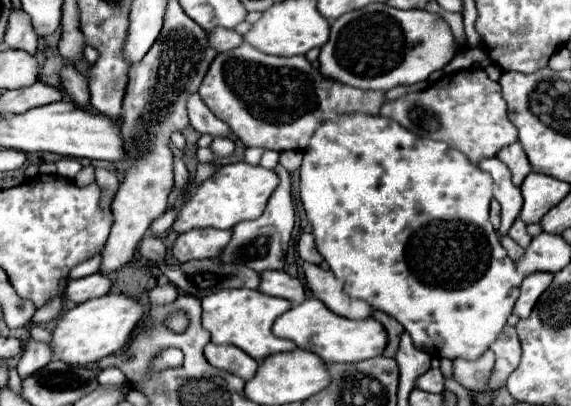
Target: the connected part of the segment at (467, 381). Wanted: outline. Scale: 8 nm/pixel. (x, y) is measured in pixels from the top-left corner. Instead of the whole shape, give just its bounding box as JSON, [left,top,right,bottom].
[452,350,494,390]

